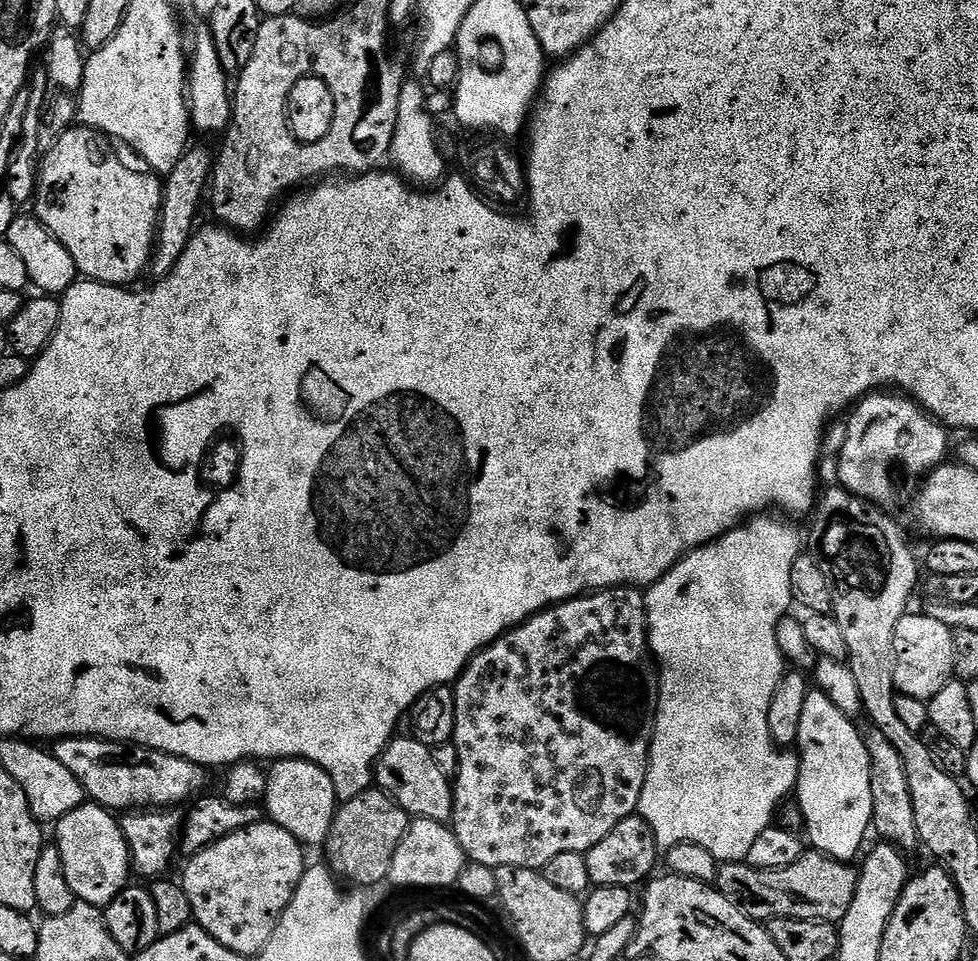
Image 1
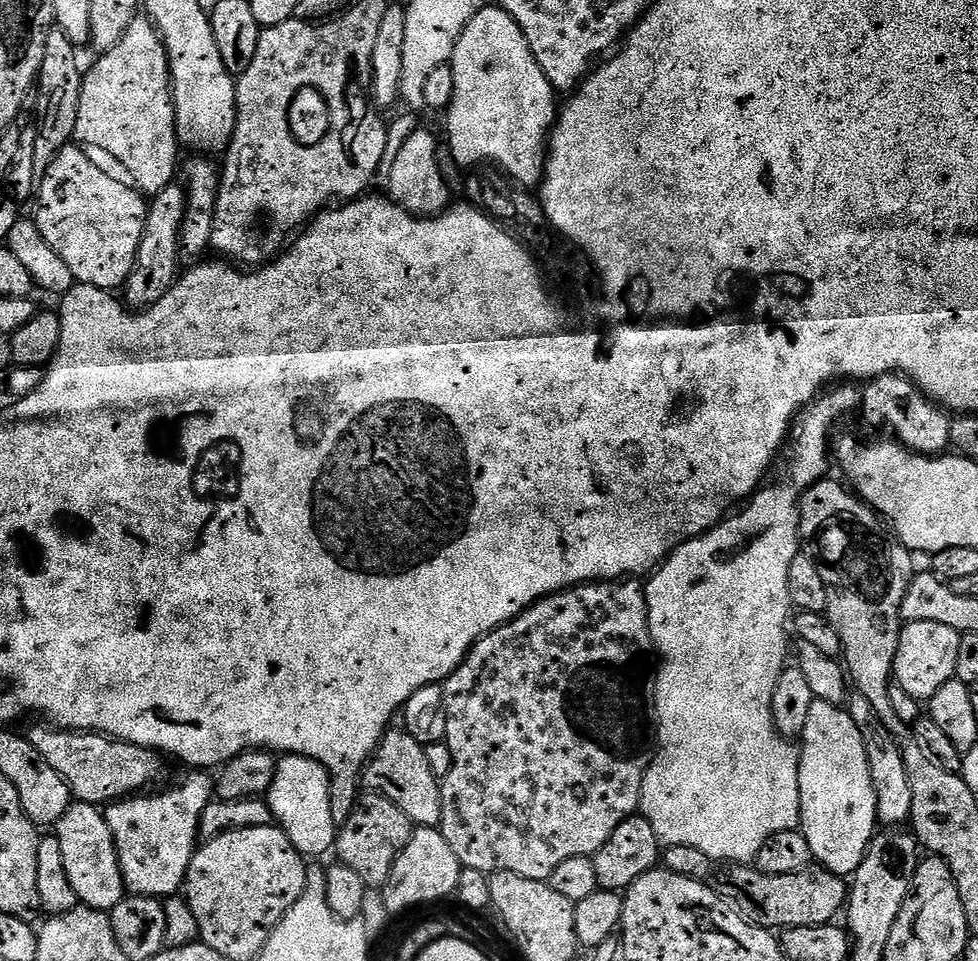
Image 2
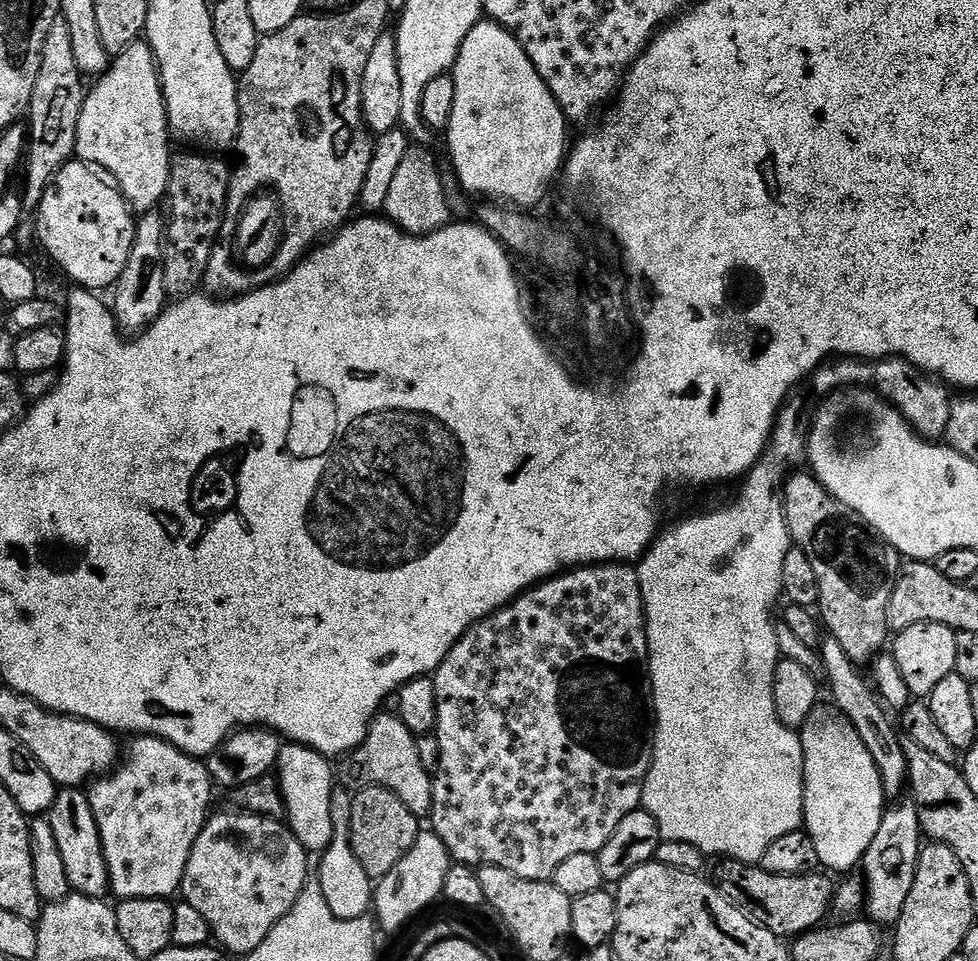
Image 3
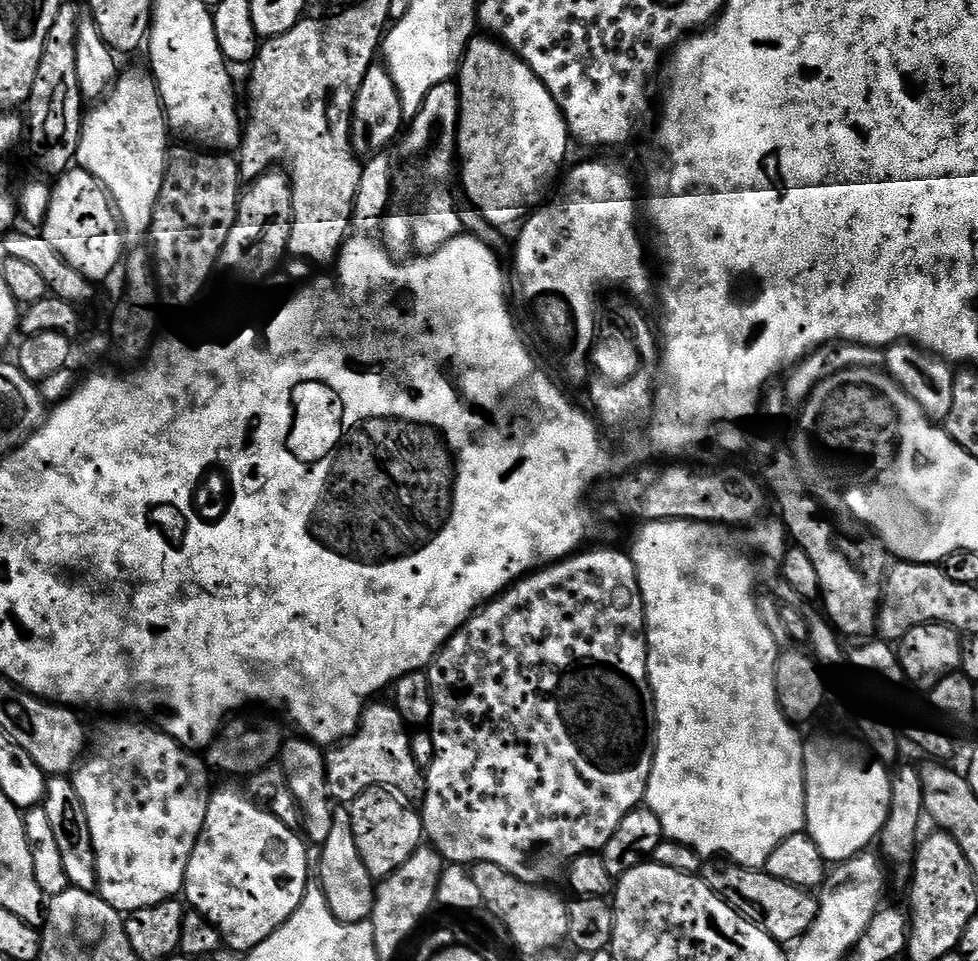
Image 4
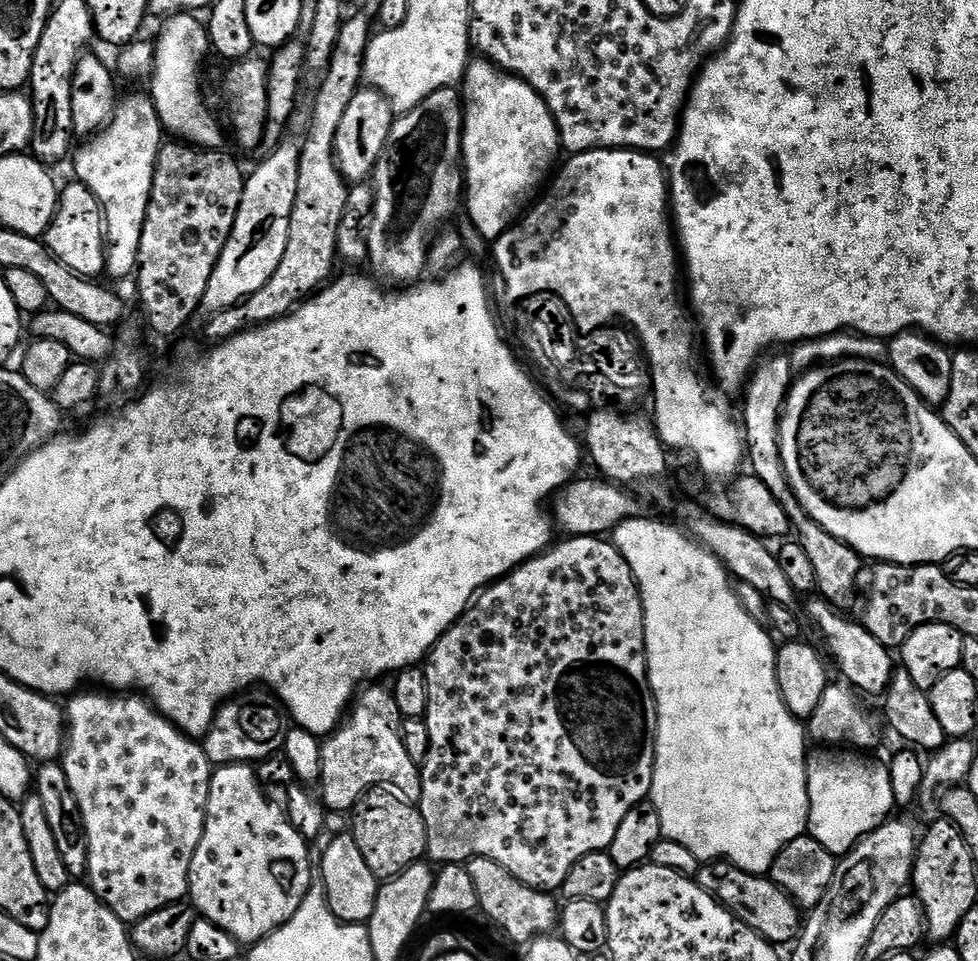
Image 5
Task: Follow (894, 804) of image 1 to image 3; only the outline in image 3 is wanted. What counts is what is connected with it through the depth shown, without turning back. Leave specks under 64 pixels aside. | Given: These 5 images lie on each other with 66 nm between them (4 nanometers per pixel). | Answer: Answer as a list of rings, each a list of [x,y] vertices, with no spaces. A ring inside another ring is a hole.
[[[825,635],[820,641],[818,651],[820,660],[824,663],[823,677],[828,678],[828,688],[832,691],[831,703],[848,719],[850,726],[858,730],[858,738],[862,738],[866,750],[870,750],[870,758],[874,758],[874,766],[878,766],[878,774],[882,778],[885,797],[903,797],[909,787],[906,750],[893,717],[892,720],[888,717],[889,709],[876,695],[875,687],[870,683],[869,677],[865,673],[863,676],[860,673],[863,671],[858,665],[847,657],[846,650],[842,650],[838,638]]]

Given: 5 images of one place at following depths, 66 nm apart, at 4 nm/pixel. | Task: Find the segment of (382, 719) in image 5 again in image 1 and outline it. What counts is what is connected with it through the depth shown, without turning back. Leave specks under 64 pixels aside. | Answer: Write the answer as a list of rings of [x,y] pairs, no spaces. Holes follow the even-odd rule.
[[[404,734],[393,738],[374,765],[374,784],[385,792],[409,817],[433,820],[448,824],[452,818],[453,781],[438,766],[432,757],[432,749],[422,742]],[[401,739],[401,740],[400,740]]]

